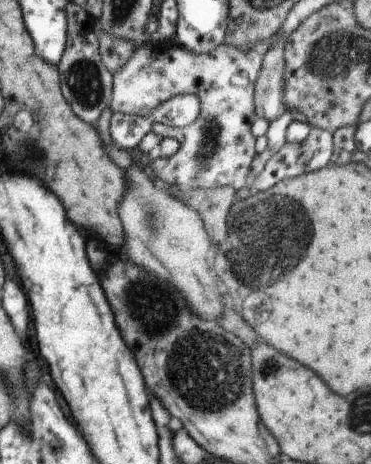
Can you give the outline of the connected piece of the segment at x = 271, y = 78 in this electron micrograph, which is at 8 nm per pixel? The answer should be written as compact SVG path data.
M273 39L270 42L268 55L264 57L264 67L256 81L256 114L267 122L279 119L286 110L282 94L285 42L285 39Z

